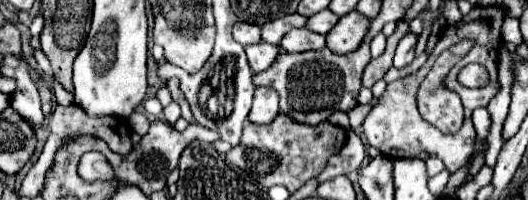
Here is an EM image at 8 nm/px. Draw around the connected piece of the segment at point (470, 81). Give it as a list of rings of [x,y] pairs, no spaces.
[[[467,64],[465,68],[461,68],[457,80],[459,80],[459,84],[463,84],[467,88],[479,88],[479,86],[487,86],[489,74],[479,64]]]

